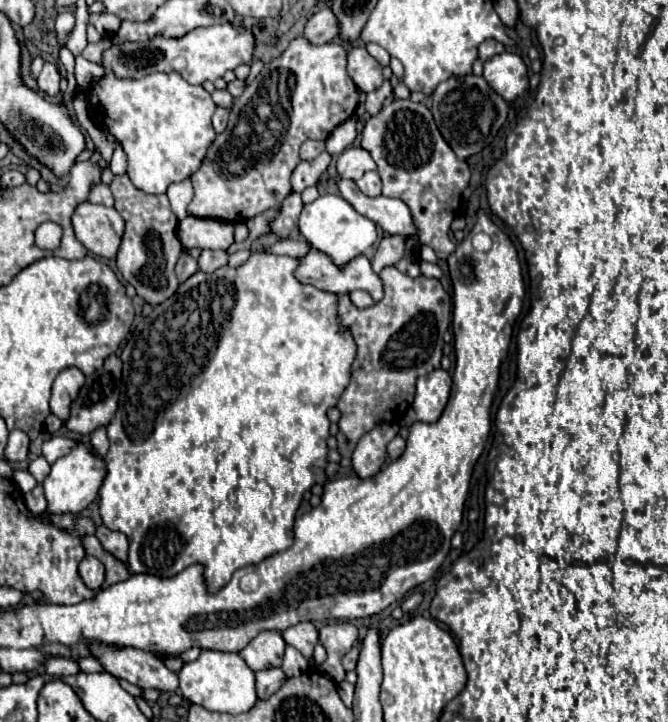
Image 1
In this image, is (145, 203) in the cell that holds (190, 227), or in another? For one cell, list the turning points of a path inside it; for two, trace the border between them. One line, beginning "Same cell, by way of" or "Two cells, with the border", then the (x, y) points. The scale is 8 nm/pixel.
Two cells, with the border (179, 220), (176, 234), (178, 240), (180, 240), (180, 242), (183, 244), (183, 247), (186, 250)

